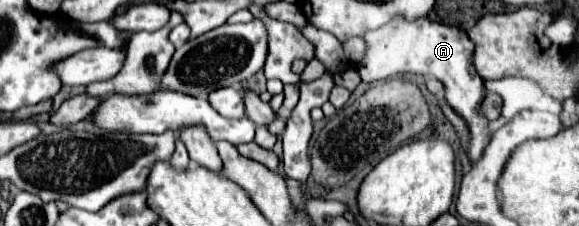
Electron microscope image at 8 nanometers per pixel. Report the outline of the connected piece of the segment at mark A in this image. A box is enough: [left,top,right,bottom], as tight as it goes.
[356,16,490,162]

